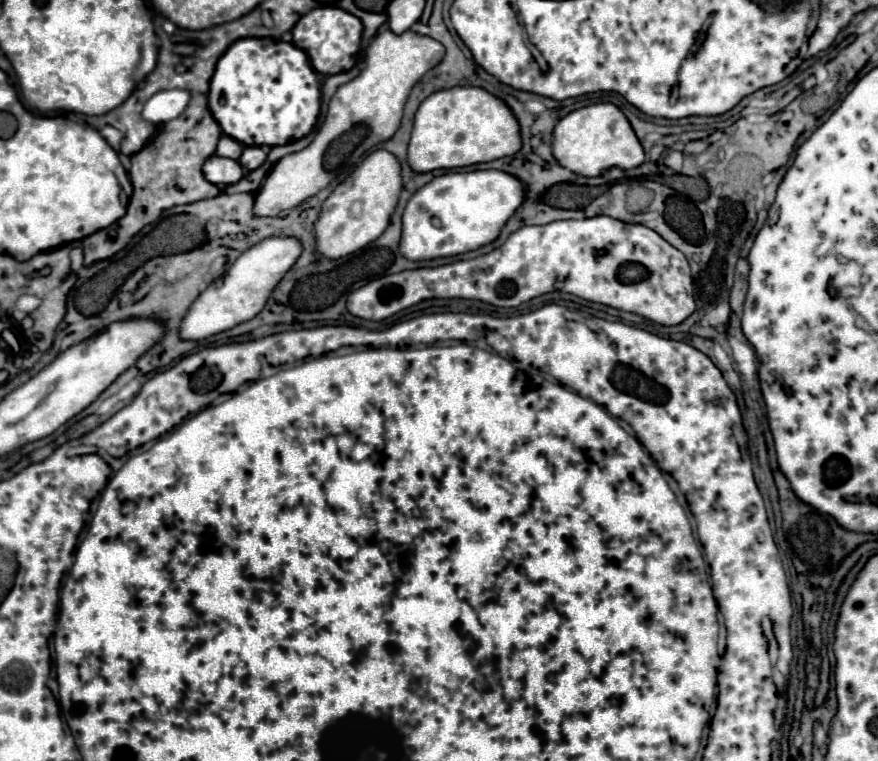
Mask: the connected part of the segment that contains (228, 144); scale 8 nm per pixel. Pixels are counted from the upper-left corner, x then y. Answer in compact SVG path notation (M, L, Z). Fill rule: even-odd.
M222 135L220 141L218 141L218 147L216 147L216 155L220 157L228 157L228 159L238 159L242 153L242 145L238 141L234 141L232 137L228 135Z

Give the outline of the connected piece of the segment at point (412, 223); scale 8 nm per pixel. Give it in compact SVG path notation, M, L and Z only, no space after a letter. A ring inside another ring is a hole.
M504 171L446 173L418 189L402 213L400 253L410 261L462 255L492 243L524 201L524 185ZM432 217L438 223L432 223Z

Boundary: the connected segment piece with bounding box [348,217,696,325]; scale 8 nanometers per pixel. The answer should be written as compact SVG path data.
M586 217L582 221L554 221L548 225L520 227L518 231L510 233L504 245L476 259L456 261L434 269L414 269L414 271L402 271L402 273L378 277L348 295L348 311L362 319L382 321L424 299L456 299L456 297L478 299L484 303L492 303L496 307L518 307L520 303L526 303L554 289L572 293L586 301L602 303L602 305L610 305L622 311L642 315L660 325L678 325L696 309L690 265L688 259L678 249L674 249L656 231L644 225L622 223L612 217L592 217L592 219Z

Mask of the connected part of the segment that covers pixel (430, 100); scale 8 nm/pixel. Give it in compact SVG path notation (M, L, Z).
M454 87L432 93L418 107L408 143L408 165L414 173L456 169L494 161L516 149L520 149L520 127L512 111L480 87Z

